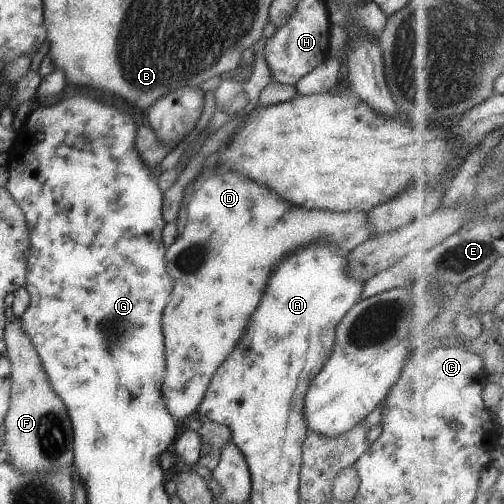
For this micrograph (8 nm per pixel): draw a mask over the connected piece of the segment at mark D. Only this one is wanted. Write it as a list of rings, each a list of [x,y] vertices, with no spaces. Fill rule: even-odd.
[[[221,167],[199,173],[187,185],[175,224],[177,238],[164,255],[167,260],[167,274],[173,278],[173,290],[161,320],[165,336],[165,371],[160,392],[167,413],[179,423],[196,413],[215,370],[227,359],[243,335],[249,316],[262,296],[271,266],[284,257],[283,252],[322,239],[335,245],[336,251],[345,255],[369,239],[372,228],[368,227],[368,214],[365,212],[295,208],[277,198],[275,194],[267,192],[263,186],[257,186],[238,173]]]

